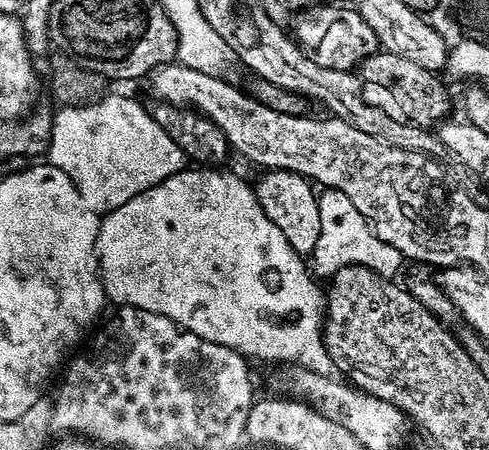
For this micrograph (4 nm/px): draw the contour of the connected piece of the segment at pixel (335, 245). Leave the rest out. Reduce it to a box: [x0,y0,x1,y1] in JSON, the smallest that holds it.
[312,190,404,277]

